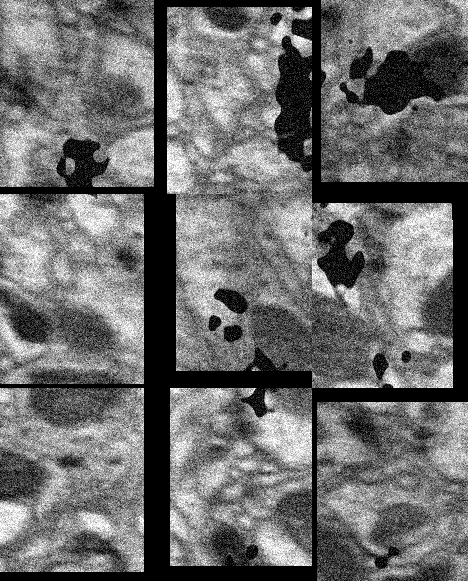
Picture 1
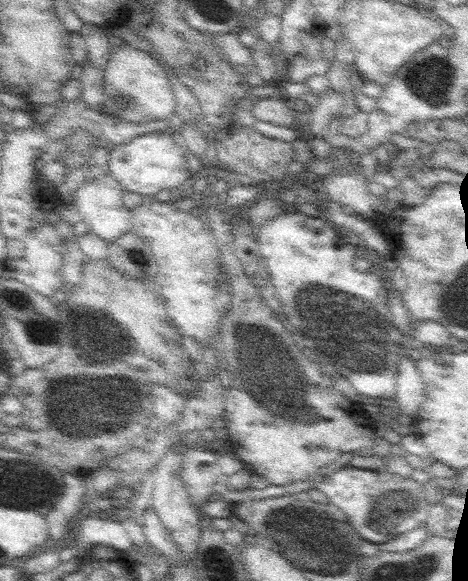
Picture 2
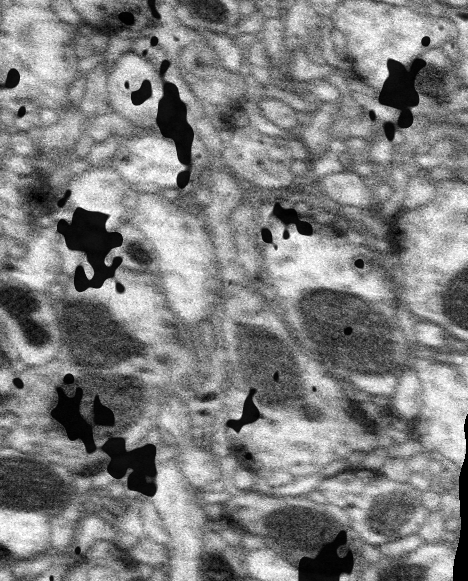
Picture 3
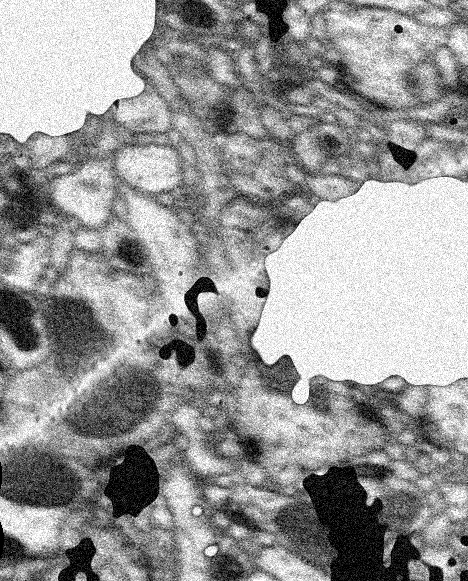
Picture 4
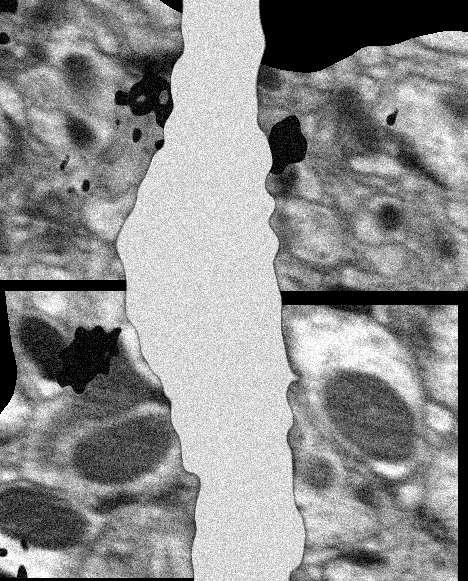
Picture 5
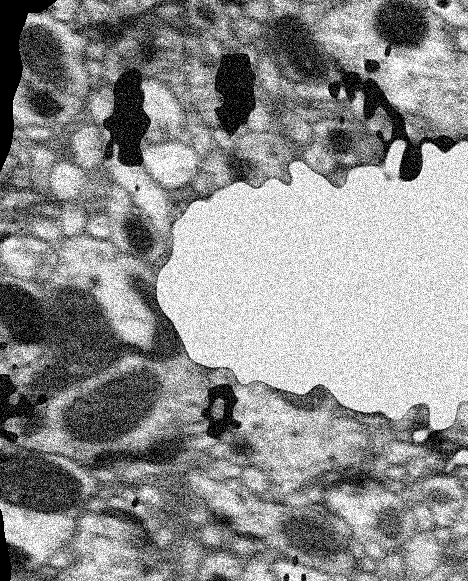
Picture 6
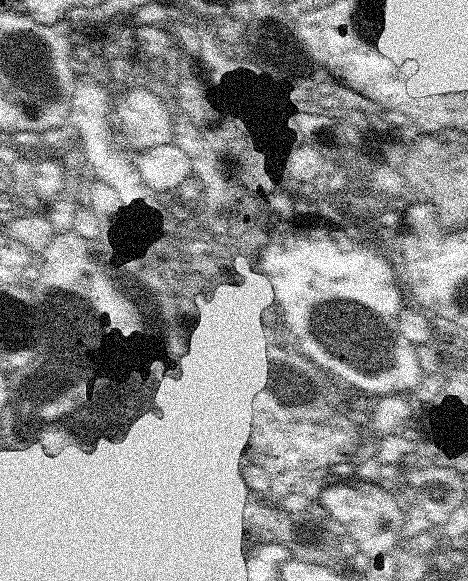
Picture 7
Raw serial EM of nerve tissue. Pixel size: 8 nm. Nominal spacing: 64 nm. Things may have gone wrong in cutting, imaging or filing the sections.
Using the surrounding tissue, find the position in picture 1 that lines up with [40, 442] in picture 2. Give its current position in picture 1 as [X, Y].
[28, 432]

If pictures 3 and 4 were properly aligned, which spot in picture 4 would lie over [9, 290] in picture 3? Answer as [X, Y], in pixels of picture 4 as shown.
[1, 295]

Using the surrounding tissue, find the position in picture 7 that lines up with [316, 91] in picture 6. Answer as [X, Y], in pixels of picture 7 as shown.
[301, 88]

